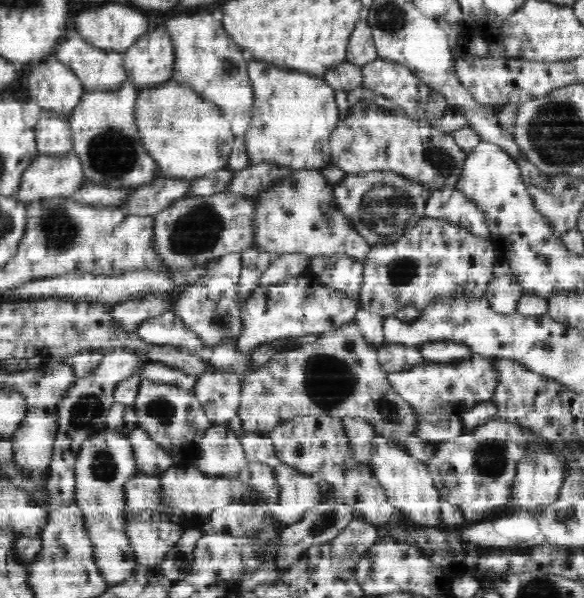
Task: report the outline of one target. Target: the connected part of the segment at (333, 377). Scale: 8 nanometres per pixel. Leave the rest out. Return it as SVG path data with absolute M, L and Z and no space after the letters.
M356 322L345 323L342 327L318 334L315 343L299 345L290 350L283 350L271 355L268 362L255 367L241 381L241 401L238 409L239 425L245 433L263 433L271 435L273 427L281 421L291 419L295 415L359 417L367 420L378 435L388 439L404 440L414 437L418 431L418 415L392 387L388 374L378 364L377 348L363 337L363 332Z

